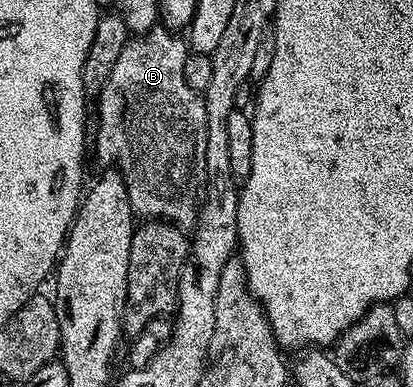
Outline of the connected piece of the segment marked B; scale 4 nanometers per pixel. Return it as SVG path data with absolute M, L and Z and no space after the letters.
M156 27L147 33L131 36L130 40L126 42L124 51L120 51L120 59L116 59L116 63L112 63L112 71L108 75L104 87L96 95L96 101L98 101L98 142L95 145L93 142L92 145L93 152L95 149L99 159L106 164L103 166L114 166L117 172L122 174L124 183L128 187L128 199L139 218L169 221L170 224L179 227L193 226L197 222L200 208L200 190L206 184L206 148L208 147L203 94L197 93L192 87L188 87L188 79L184 79L184 63L187 56L187 42L175 30Z

